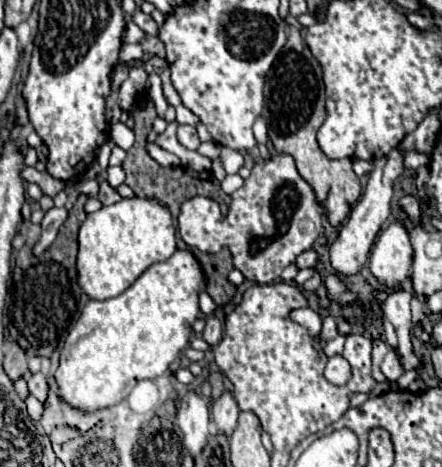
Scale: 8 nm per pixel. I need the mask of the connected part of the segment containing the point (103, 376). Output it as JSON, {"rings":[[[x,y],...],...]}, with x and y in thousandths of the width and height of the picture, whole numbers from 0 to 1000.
{"rings":[[[396,537],[378,559],[369,563],[346,563],[287,623],[278,623],[269,636],[256,636],[256,640],[238,640],[238,645],[201,645],[188,662],[188,670],[181,672],[181,679],[170,685],[161,702],[149,715],[143,747],[138,747],[138,764],[133,764],[133,786],[124,794],[124,816],[129,816],[129,833],[133,833],[133,850],[143,863],[152,863],[156,872],[165,876],[183,876],[188,884],[210,884],[219,876],[242,876],[242,872],[256,872],[265,867],[269,859],[278,859],[296,833],[324,816],[324,812],[351,812],[360,803],[369,803],[382,782],[396,773],[396,764],[410,756],[410,747],[423,739],[428,730],[428,717],[432,717],[432,692],[441,692],[441,683],[450,679],[450,636],[446,627],[459,619],[450,615],[450,602],[464,602],[459,597],[459,580],[446,563],[446,555],[437,550],[432,537]]]}

